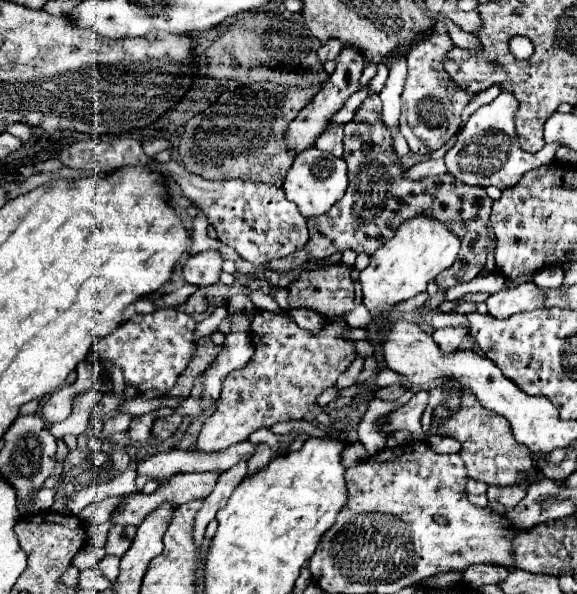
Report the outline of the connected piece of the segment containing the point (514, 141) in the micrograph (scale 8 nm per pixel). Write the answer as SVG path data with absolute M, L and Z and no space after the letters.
M500 92L498 98L494 98L490 104L480 106L466 122L466 126L456 134L456 144L446 152L444 162L448 166L448 172L456 176L456 180L472 186L496 186L496 188L512 188L520 182L520 178L542 166L550 164L556 156L556 150L560 144L546 144L540 152L528 154L520 148L518 136L516 136L516 96L510 92Z

